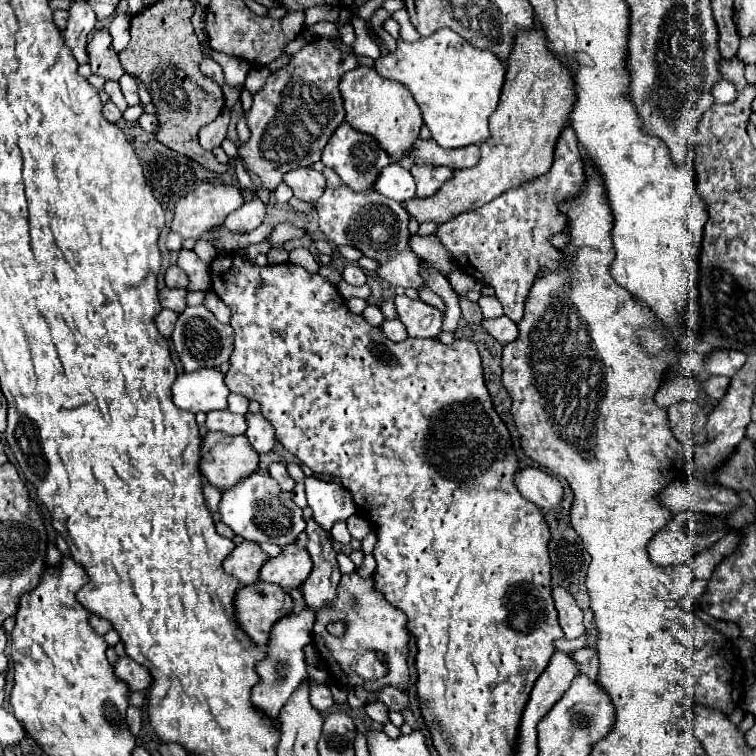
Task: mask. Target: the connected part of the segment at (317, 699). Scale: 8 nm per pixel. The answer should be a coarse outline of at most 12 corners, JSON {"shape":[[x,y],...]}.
{"shape":[[325,684],[309,686],[309,700],[319,712],[331,708],[331,690]]}

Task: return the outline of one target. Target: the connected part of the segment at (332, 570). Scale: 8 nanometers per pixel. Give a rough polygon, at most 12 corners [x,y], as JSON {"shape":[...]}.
{"shape":[[307,522],[313,570],[303,582],[307,608],[335,600],[341,578],[327,532]]}

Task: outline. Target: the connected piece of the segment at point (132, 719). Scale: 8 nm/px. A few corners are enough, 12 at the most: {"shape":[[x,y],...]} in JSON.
{"shape":[[127,708],[127,726],[133,736],[141,730],[141,710]]}

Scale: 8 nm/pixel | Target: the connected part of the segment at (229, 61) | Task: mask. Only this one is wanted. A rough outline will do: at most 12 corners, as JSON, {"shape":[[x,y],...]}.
{"shape":[[213,50],[225,84],[243,88],[249,64]]}

